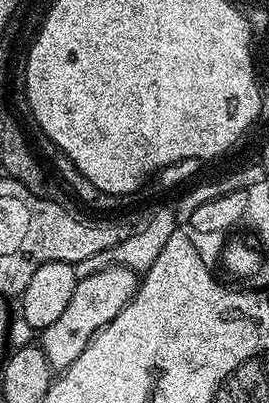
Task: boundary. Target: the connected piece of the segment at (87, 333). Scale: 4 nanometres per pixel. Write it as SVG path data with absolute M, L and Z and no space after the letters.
M109 265L105 269L95 271L95 275L87 275L78 280L71 303L63 310L63 315L51 323L51 327L40 330L39 344L47 355L51 367L55 371L63 371L87 347L91 338L97 336L97 330L103 328L108 321L115 319L119 311L137 292L139 277L136 272L122 265Z

